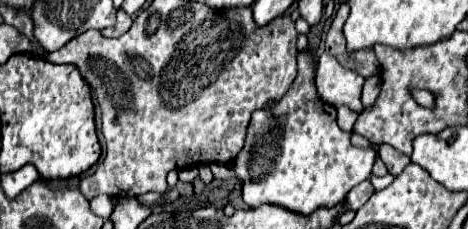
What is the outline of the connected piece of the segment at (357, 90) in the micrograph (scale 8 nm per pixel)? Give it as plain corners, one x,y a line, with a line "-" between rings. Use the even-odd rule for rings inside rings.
321,54
315,84
323,102
331,102
335,106
349,106
351,110
361,112
363,82
365,82
363,76
347,68
341,68
333,56

